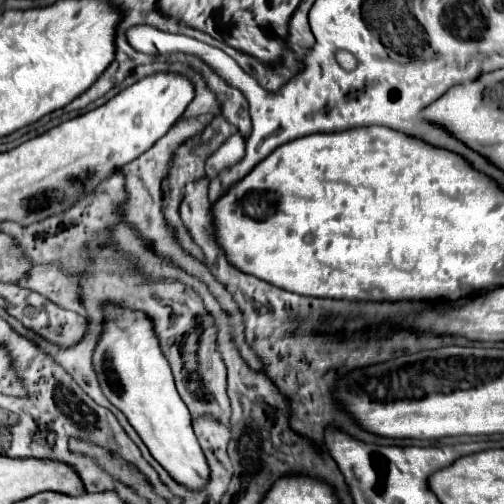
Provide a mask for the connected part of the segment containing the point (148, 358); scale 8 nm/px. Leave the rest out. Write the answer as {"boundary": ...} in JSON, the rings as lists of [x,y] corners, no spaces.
{"boundary":[[[108,305],[106,325],[94,351],[94,369],[104,395],[128,417],[152,457],[176,483],[190,491],[200,491],[202,473],[210,473],[210,467],[196,441],[190,411],[174,387],[170,365],[158,347],[158,339],[154,339],[150,319],[138,311],[122,311],[116,305]]]}

